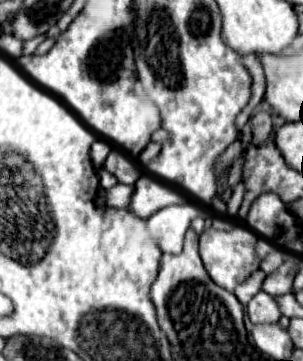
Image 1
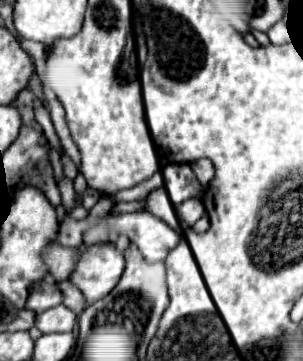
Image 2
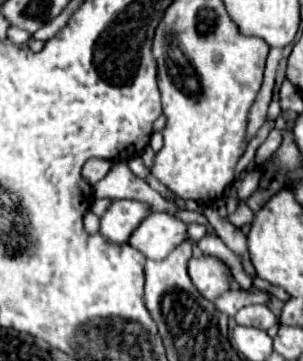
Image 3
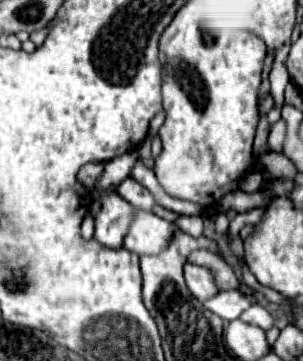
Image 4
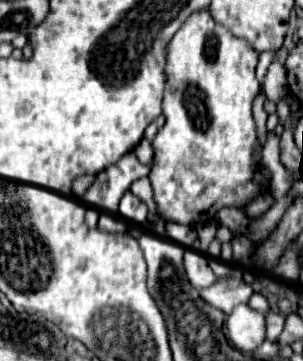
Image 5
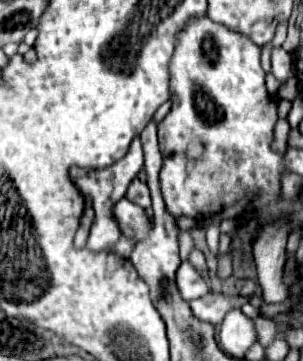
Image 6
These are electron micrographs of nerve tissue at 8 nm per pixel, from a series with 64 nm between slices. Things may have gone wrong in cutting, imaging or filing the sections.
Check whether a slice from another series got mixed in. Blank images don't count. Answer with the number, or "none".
none

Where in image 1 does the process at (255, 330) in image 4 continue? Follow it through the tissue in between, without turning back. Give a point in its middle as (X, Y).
(276, 342)

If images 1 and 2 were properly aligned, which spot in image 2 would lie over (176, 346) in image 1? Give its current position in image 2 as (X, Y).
(139, 354)

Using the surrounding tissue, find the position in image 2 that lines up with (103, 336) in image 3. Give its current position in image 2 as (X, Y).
(207, 331)

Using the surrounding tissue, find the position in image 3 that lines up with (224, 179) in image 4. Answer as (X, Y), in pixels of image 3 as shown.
(223, 181)

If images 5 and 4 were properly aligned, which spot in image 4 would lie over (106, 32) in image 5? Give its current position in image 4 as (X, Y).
(110, 26)

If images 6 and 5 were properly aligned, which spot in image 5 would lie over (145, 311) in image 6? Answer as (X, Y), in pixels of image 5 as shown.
(145, 299)

